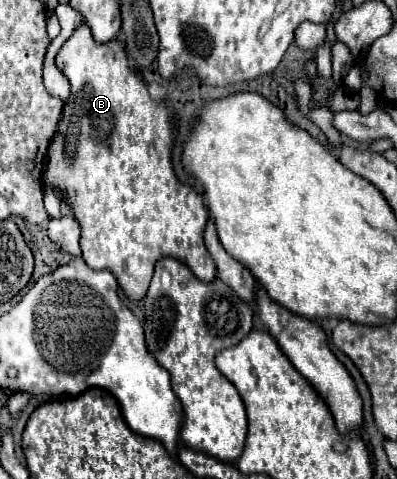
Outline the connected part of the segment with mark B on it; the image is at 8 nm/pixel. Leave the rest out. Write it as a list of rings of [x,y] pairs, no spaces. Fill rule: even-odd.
[[[81,25],[59,49],[55,65],[69,79],[71,95],[63,105],[57,133],[51,139],[43,179],[61,199],[69,201],[81,225],[83,261],[91,269],[109,269],[129,301],[141,301],[145,297],[155,263],[163,257],[173,257],[189,265],[203,283],[211,283],[215,279],[215,263],[203,243],[209,213],[203,211],[201,195],[177,181],[171,167],[171,113],[165,105],[149,97],[143,79],[129,67],[123,45],[117,39],[107,45],[97,45],[87,25]]]

